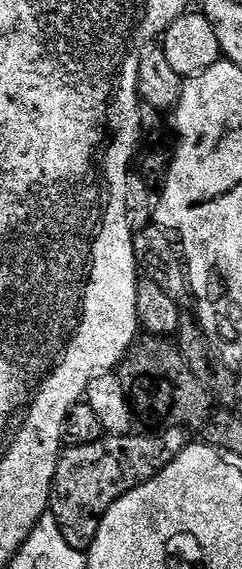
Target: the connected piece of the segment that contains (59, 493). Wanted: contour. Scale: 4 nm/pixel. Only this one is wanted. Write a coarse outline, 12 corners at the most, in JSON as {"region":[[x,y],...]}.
{"region":[[187,429],[106,434],[58,457],[48,512],[89,552],[124,494],[186,449]]}

